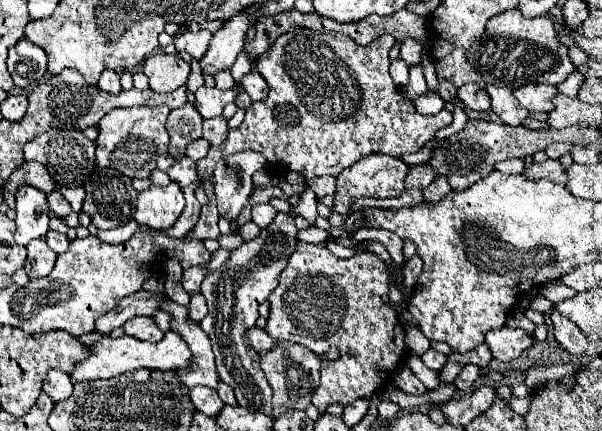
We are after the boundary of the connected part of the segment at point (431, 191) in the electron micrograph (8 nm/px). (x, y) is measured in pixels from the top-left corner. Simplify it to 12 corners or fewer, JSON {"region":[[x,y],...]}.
{"region":[[445,177],[435,181],[423,191],[425,201],[437,203],[451,191]]}

